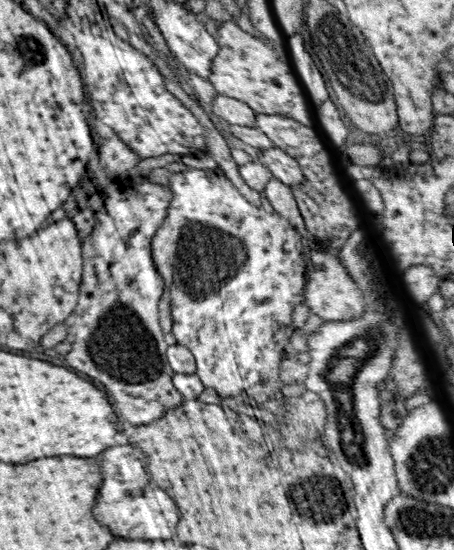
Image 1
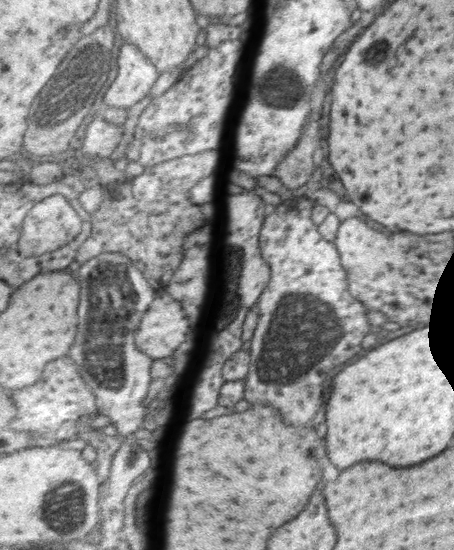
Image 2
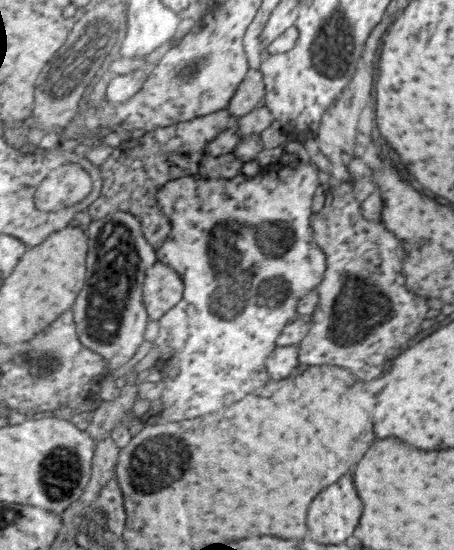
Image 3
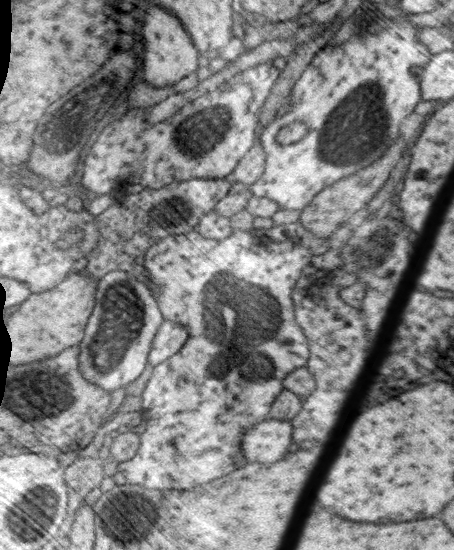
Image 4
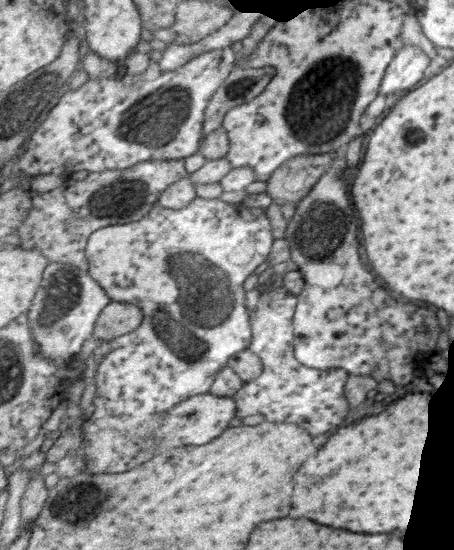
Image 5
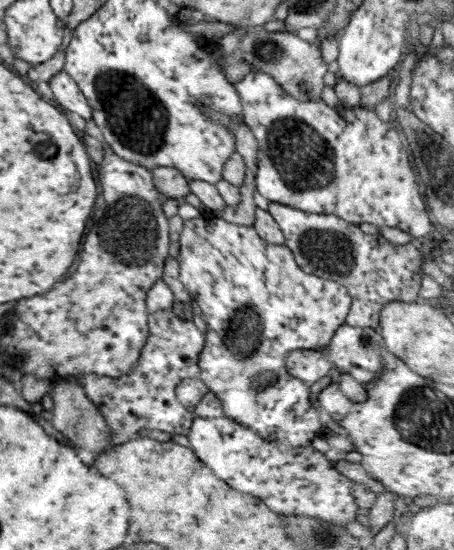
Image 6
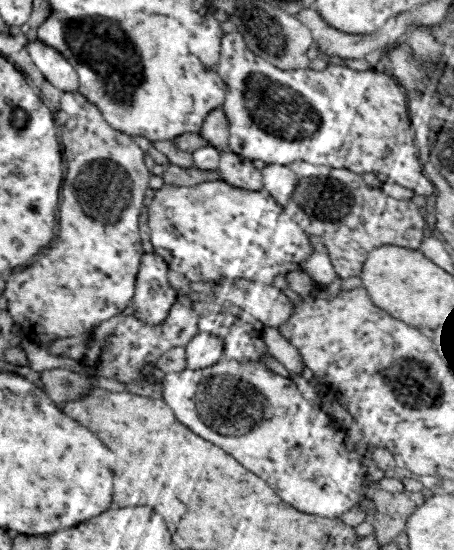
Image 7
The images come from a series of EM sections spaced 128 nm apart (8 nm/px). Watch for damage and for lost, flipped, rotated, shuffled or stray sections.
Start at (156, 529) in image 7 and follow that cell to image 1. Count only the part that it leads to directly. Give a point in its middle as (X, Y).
(3, 518)

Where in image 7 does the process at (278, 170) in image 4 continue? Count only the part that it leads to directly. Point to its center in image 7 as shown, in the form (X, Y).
(145, 44)

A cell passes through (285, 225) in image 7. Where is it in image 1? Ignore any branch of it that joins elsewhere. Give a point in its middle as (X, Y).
(234, 275)

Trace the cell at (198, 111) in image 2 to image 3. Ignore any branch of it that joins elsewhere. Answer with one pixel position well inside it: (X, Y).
(200, 74)

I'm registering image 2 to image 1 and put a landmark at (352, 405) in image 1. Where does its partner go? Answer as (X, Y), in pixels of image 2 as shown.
(129, 434)

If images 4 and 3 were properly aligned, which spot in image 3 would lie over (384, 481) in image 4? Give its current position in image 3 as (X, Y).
(435, 411)

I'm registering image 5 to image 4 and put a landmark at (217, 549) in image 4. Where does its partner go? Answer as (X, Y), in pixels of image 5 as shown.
(161, 523)

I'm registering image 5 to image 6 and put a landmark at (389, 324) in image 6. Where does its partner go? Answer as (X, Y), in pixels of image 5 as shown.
(41, 270)

